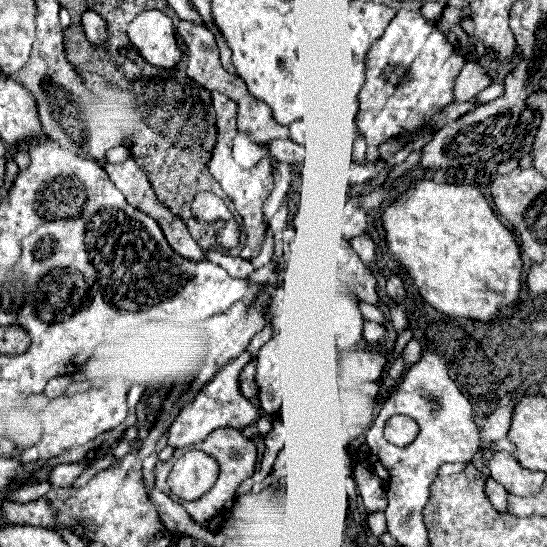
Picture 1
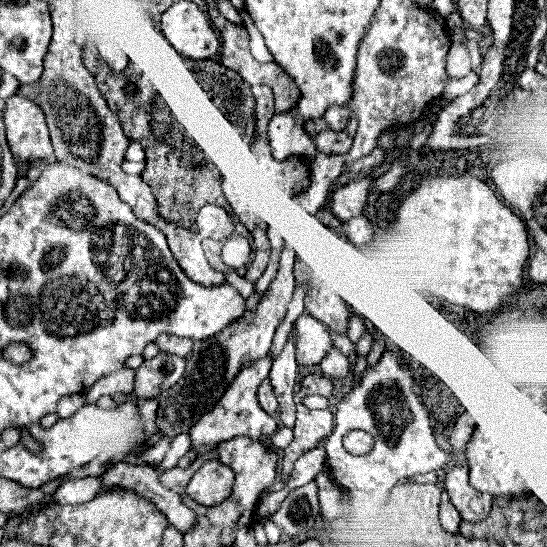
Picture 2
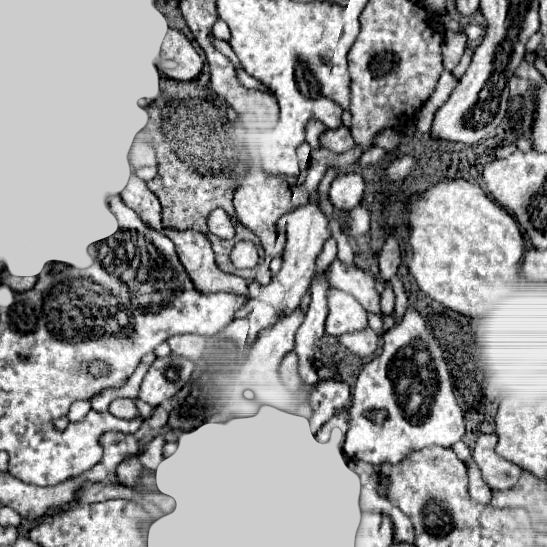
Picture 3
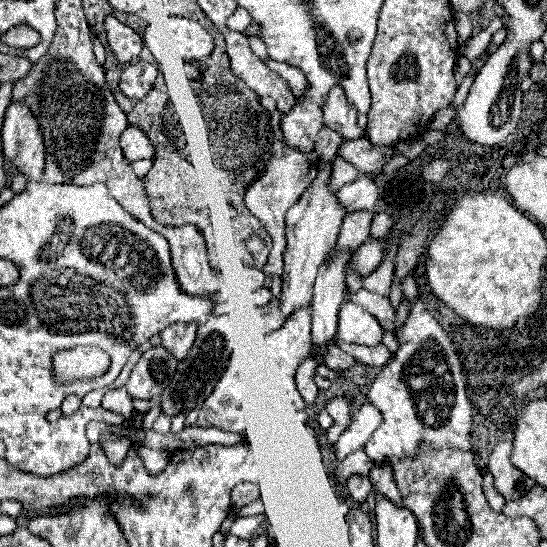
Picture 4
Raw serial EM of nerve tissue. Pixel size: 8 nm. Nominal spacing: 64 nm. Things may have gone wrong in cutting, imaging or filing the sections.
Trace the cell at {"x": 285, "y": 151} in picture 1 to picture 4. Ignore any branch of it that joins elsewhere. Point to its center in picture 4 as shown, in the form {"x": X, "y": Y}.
{"x": 370, "y": 159}

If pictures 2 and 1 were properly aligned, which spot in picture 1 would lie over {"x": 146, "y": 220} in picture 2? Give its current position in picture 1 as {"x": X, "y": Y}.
{"x": 139, "y": 209}

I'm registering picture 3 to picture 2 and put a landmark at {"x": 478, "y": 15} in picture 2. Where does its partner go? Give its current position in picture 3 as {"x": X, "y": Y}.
{"x": 470, "y": 13}

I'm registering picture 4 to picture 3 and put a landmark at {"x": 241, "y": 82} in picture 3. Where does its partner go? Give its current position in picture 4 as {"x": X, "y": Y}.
{"x": 260, "y": 64}

